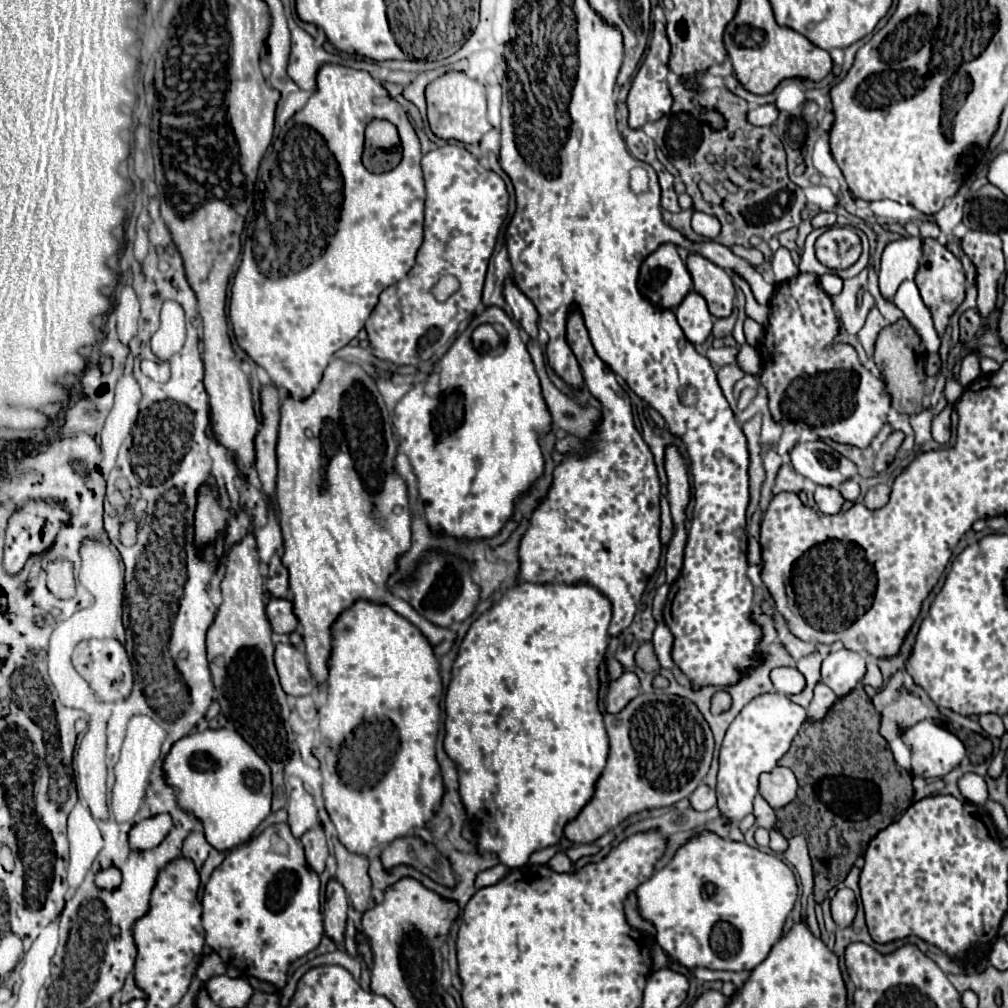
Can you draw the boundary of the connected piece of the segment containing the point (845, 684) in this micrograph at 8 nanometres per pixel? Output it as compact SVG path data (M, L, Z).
M836 650L822 662L822 682L834 690L836 696L846 696L864 678L866 664L858 652Z

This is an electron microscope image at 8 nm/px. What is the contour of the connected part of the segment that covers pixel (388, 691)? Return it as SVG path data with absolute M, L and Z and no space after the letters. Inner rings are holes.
M356 600L332 624L332 656L328 658L326 704L320 714L322 742L314 748L322 772L322 796L326 812L336 826L338 840L356 854L368 854L375 847L426 826L436 814L444 782L436 760L436 736L440 724L442 676L440 662L428 638L386 604ZM332 732L344 732L332 740Z

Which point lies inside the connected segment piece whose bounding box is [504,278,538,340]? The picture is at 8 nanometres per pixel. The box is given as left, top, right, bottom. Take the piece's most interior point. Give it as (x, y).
(523, 310)

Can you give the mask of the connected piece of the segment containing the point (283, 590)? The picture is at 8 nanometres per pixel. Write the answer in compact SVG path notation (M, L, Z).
M274 556L270 562L270 576L268 576L266 588L276 598L286 598L288 594L288 570L282 566L278 556Z

